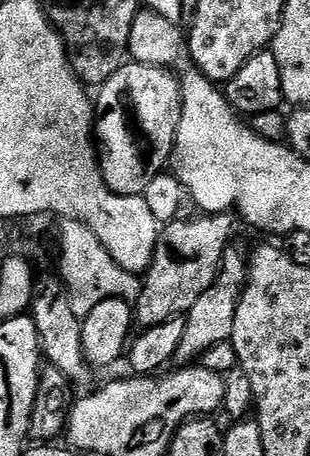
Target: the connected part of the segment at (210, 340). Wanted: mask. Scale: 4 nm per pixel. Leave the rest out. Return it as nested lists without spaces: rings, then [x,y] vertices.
[[[234,245],[227,246],[222,255],[218,275],[214,278],[214,284],[203,293],[200,301],[196,301],[196,305],[192,305],[192,309],[185,316],[184,341],[180,341],[178,346],[177,362],[182,362],[182,365],[193,364],[195,360],[204,356],[214,346],[229,340],[236,321],[238,302],[242,300],[242,293],[246,290],[247,274],[247,256],[245,254],[241,255],[234,248]]]

